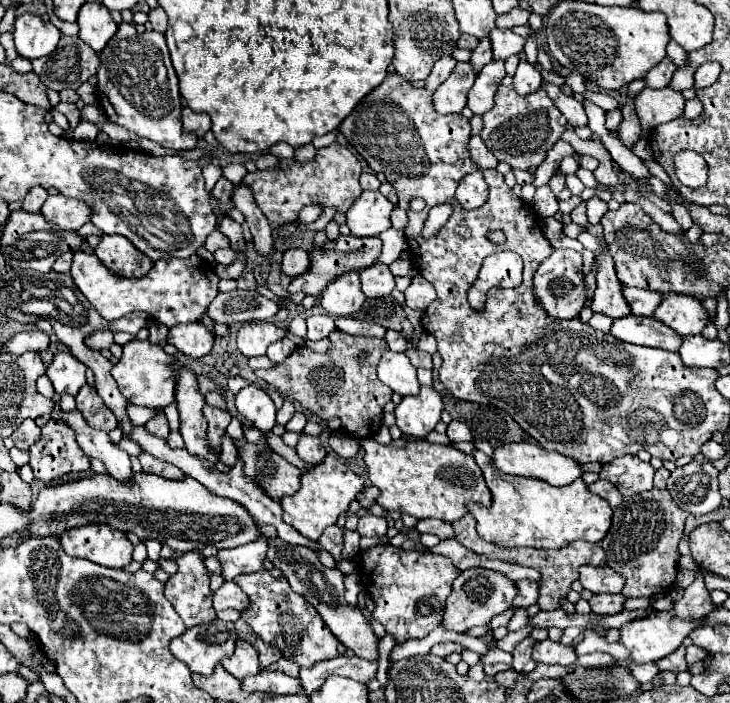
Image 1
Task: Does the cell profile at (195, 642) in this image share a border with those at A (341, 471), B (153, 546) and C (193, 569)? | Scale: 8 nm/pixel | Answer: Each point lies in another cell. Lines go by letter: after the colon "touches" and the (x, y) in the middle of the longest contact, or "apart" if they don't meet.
A: apart
B: apart
C: touches (200, 624)

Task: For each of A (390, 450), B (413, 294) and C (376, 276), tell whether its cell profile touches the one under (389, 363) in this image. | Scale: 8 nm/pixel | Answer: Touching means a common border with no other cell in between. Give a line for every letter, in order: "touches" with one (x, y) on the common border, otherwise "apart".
A: apart
B: apart
C: apart

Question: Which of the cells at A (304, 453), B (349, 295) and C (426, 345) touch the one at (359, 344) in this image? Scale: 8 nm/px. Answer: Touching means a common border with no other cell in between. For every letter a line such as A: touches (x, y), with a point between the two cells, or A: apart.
A: apart
B: apart
C: apart

